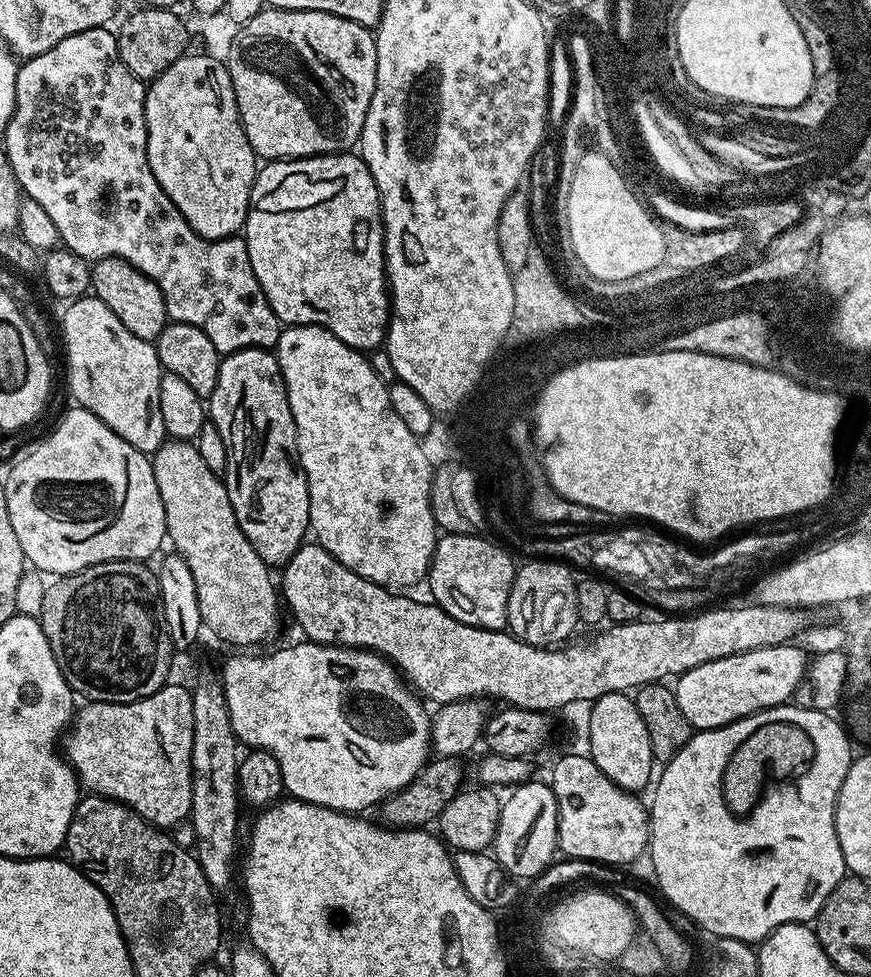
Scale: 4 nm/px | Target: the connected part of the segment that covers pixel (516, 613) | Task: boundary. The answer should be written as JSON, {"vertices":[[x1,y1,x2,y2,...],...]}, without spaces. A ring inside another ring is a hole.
{"vertices":[[532,558,529,564,521,563,508,599,508,628,512,635,537,648,563,645,569,639,567,636,578,628,575,589,576,576,567,563,552,558]]}

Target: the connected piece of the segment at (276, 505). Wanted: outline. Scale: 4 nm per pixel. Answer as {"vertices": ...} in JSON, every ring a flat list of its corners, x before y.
{"vertices":[[240,348,236,352,227,353,220,362,218,386,214,386,214,394,207,397,206,412,210,417,210,423,219,430,226,442,228,465,222,474,222,479,224,485,228,487,230,506,234,506,234,514,238,518,238,526,242,526,242,534,246,534,250,546,254,546,254,550,258,550,258,554,263,558,265,564,269,566,275,566,275,564,283,566,287,564,288,559,300,549,301,544,305,543,306,537,310,532,308,522,308,479,304,477,304,472,300,469,300,461,296,455,296,427,294,426,294,418,290,410,288,394,284,391,284,375,280,373,280,367,275,355,267,348]]}

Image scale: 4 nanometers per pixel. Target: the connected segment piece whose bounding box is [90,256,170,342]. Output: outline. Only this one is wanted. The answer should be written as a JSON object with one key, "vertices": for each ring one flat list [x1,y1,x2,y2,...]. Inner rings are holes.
{"vertices":[[117,256,95,261,91,265,91,270,90,288,94,295,106,302,106,306,110,306,114,314,118,314,122,326,126,326,130,334,138,334,138,338,154,342,158,334,162,334,162,330,170,323,162,290,158,290,155,282,146,274,142,274,142,270]]}

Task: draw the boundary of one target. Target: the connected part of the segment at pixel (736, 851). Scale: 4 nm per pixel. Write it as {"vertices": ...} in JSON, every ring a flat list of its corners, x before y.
{"vertices":[[795,703,779,704,776,708,767,708,761,712,750,714,741,720,735,720,732,724,727,724,721,728,706,728,697,731,686,742,686,746,682,746,682,750,678,750,678,754,674,754,674,758,667,761,663,765,664,773,655,781,656,793,652,796,652,804,650,800,650,835,648,837,648,852,652,856,652,872,656,875,656,884,660,887,660,892,677,908,680,912,685,912,690,919,696,924,701,924,708,932,713,932,716,938,734,938,735,940,747,940,749,942,763,941,764,937,770,935,772,931,783,924,802,924,805,922,815,921,816,915,822,910,822,906,826,902,826,898,834,890,834,886,838,886,838,882,845,879,846,869,844,867,844,859,842,858,842,846,838,846,838,834,836,833,836,799,842,790,842,782,846,778,846,774,850,770,854,759,853,741,850,739,843,723,839,719,835,720,835,715,819,712,813,708,801,708]]}

